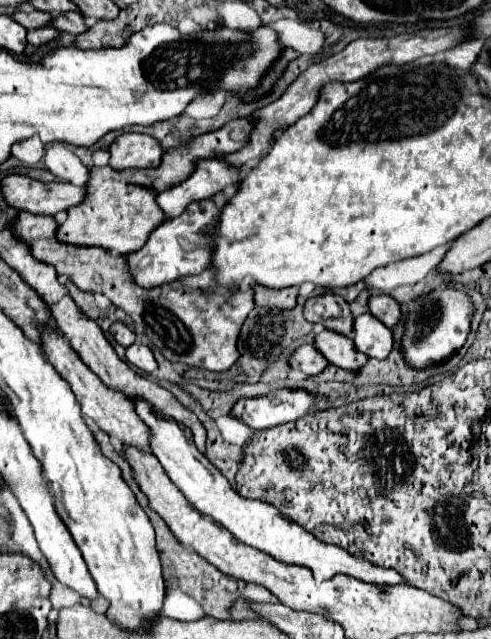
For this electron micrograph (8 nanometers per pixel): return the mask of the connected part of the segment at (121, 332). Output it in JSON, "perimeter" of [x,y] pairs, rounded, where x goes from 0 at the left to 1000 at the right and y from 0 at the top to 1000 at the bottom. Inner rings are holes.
{"perimeter":[[[230,504],[226,513],[222,513],[222,520],[226,520],[230,529],[234,529],[246,541],[255,541],[255,545],[267,541],[267,538],[275,535],[275,529],[279,529],[275,520],[271,520],[267,513],[259,513],[251,504]]]}

